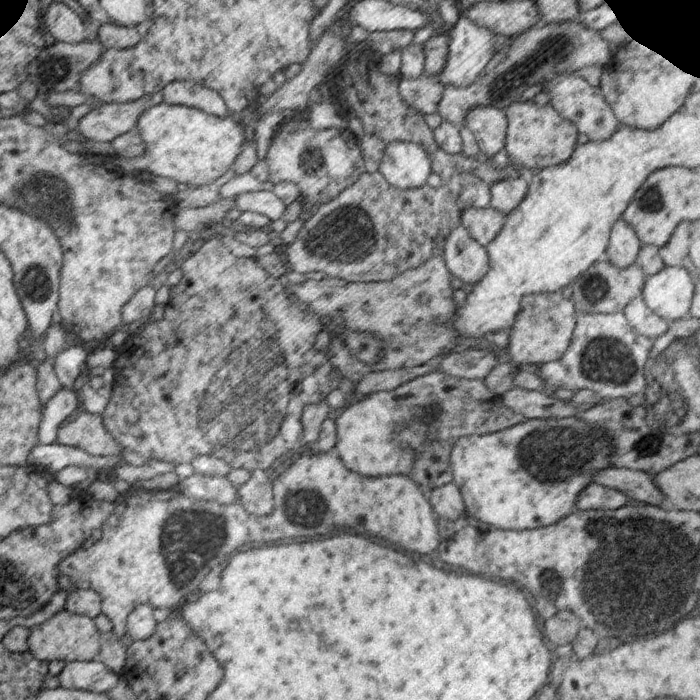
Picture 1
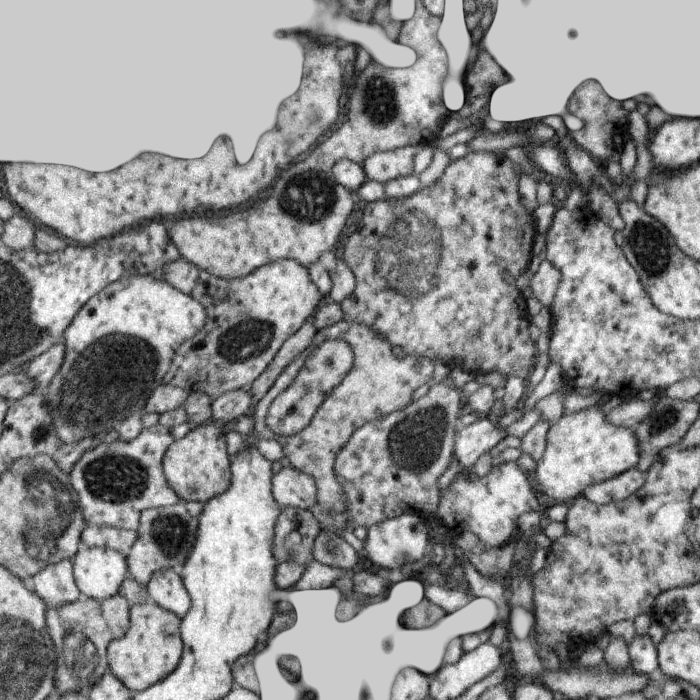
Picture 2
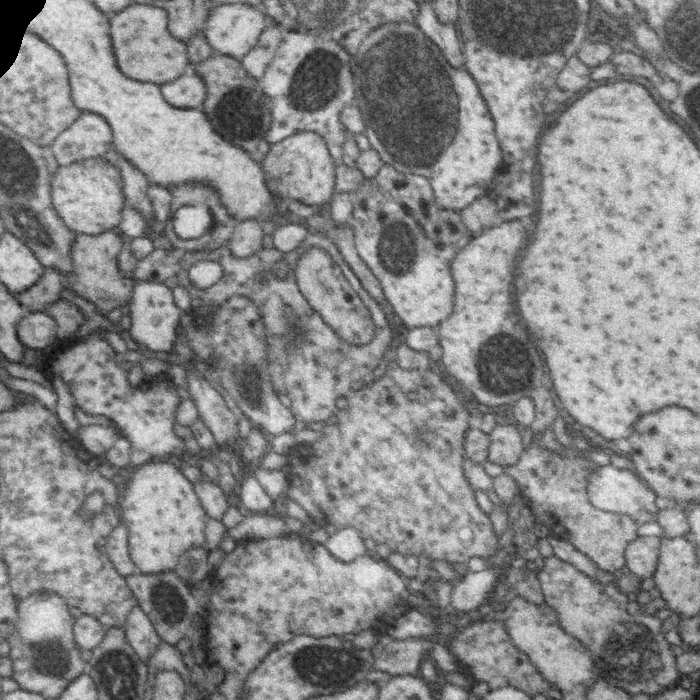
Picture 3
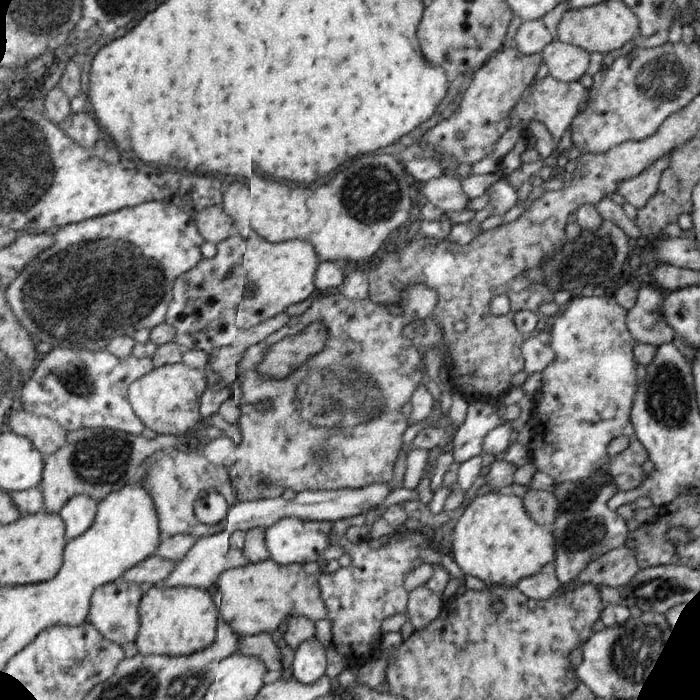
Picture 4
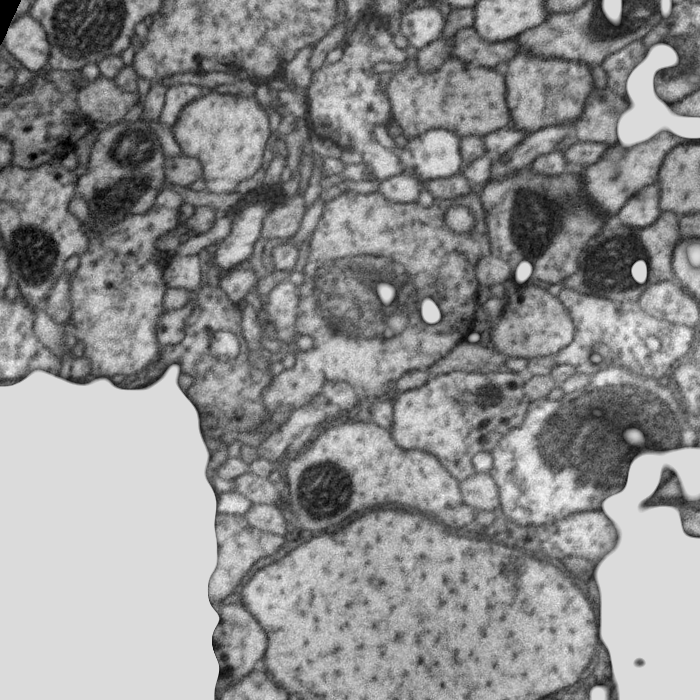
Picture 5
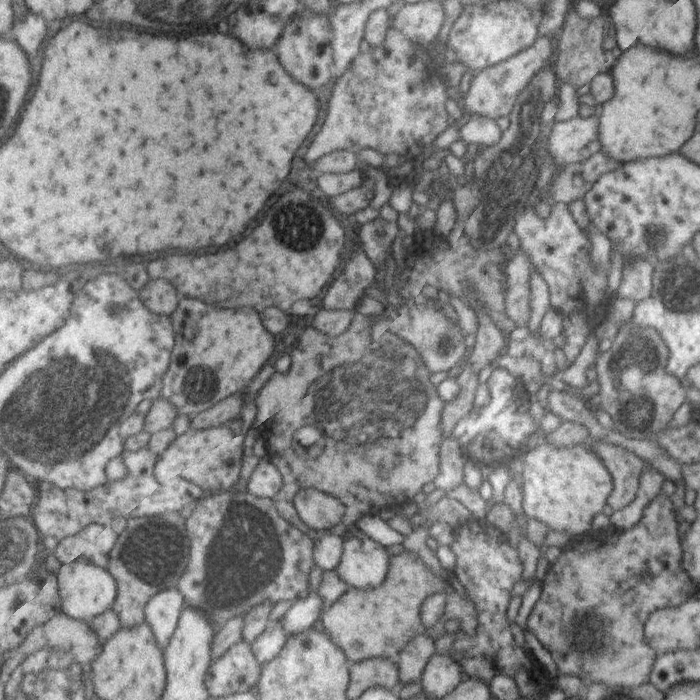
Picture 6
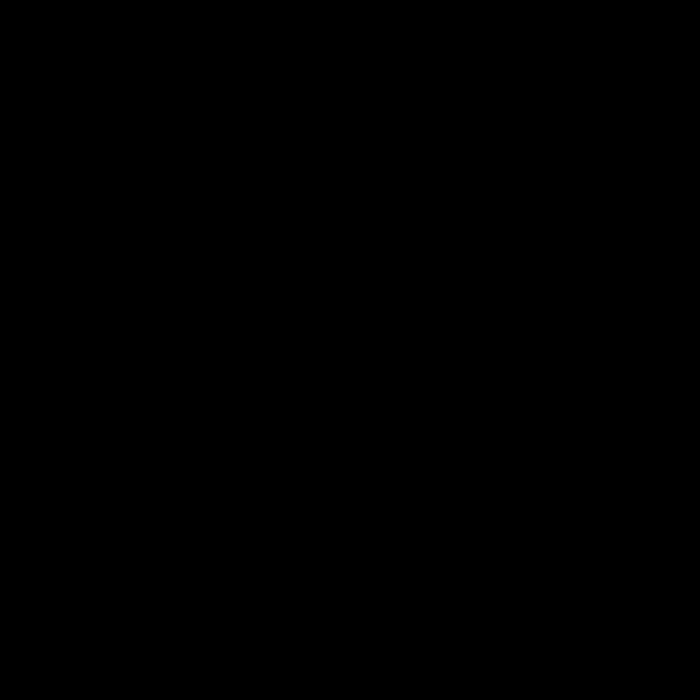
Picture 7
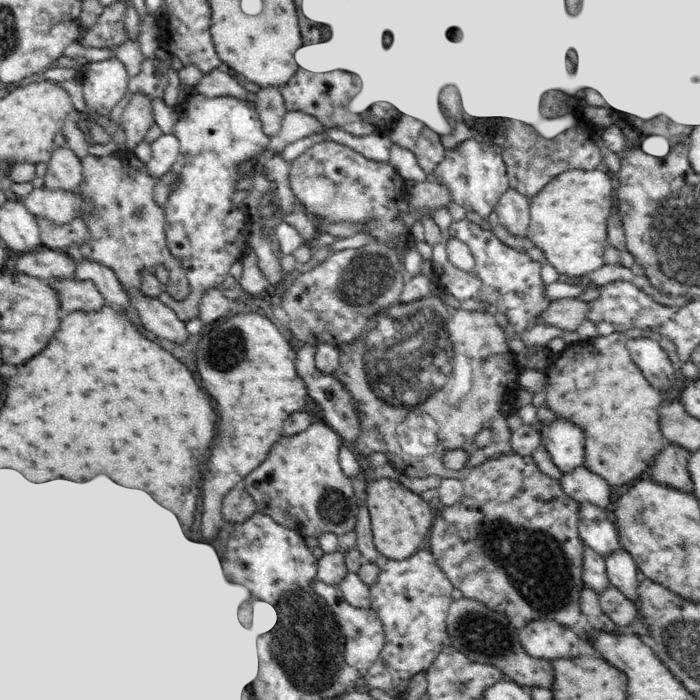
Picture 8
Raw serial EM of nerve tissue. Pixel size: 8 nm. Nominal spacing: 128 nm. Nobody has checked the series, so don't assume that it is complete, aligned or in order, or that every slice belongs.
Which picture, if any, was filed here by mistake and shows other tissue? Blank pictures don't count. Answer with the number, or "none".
none

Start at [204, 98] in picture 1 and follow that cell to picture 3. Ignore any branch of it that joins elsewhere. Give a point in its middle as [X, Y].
[116, 546]

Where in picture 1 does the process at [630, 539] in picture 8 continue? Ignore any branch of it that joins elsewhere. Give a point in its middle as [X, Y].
[537, 135]

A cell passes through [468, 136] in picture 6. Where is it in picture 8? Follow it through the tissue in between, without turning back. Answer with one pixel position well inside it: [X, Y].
[165, 153]

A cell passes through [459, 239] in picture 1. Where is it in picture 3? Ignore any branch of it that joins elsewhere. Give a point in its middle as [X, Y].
[246, 240]

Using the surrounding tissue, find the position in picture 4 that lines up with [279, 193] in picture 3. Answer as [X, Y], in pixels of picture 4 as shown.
[188, 422]

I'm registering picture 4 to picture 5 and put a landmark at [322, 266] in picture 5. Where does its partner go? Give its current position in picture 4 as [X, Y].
[385, 423]

